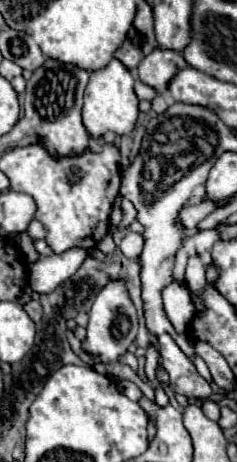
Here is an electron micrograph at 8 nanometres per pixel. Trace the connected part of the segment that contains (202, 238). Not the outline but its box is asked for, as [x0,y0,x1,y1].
[175,227,221,281]

